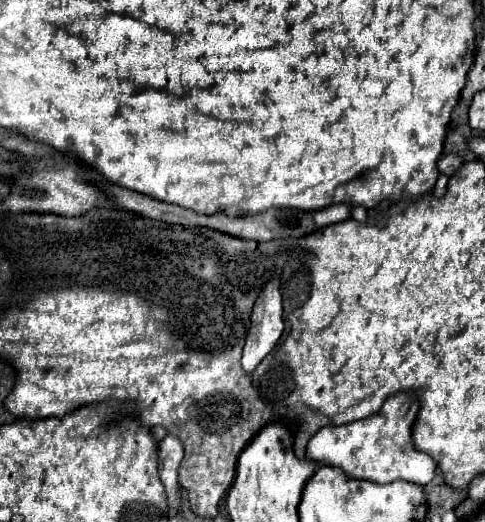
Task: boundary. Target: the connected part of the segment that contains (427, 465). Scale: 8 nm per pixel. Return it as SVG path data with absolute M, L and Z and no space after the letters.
M409 393L391 395L383 407L367 419L349 425L321 427L307 443L307 457L319 465L345 471L351 479L367 479L373 483L391 483L397 479L427 485L435 475L435 461L427 453L419 453L411 443L411 427L419 411L419 401Z

